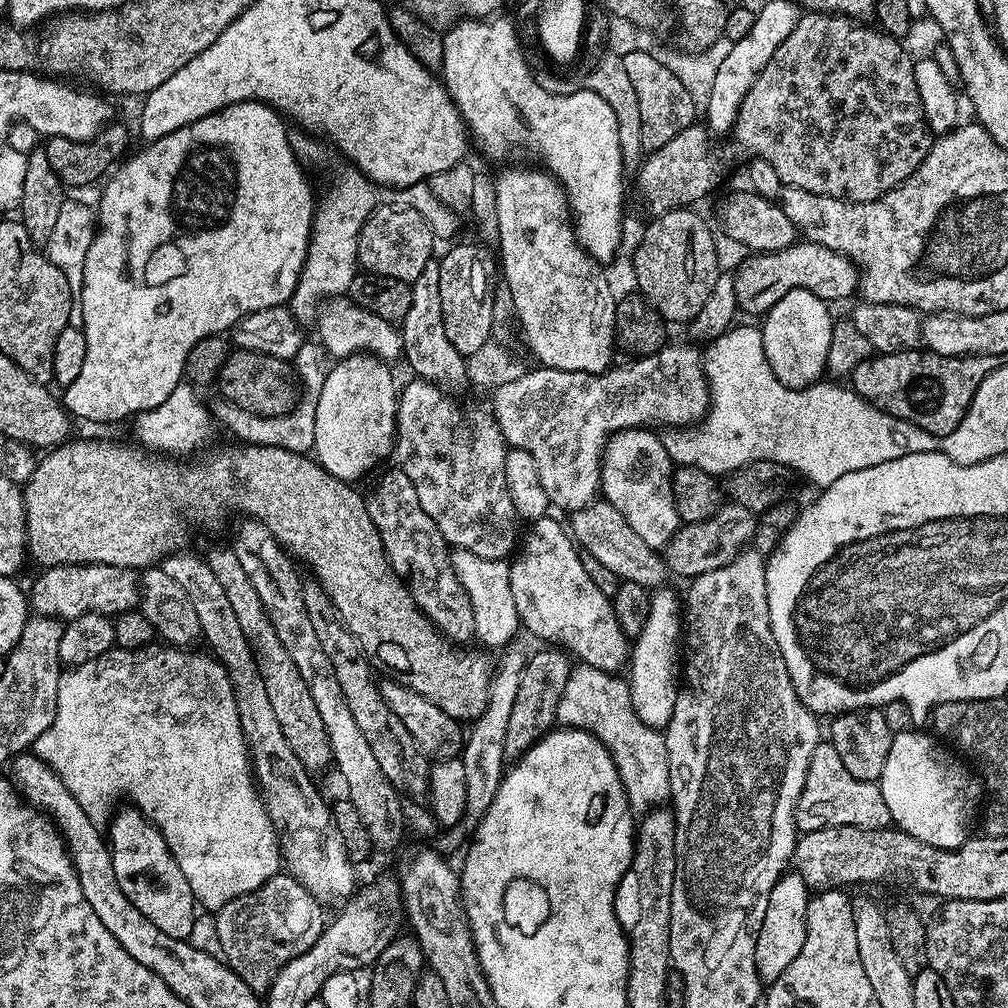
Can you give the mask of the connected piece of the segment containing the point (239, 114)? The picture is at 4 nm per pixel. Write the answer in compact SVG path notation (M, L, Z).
M257 100L231 104L162 138L145 143L144 149L137 156L129 155L107 177L103 185L104 193L100 196L94 242L90 242L82 278L80 301L83 330L86 334L86 363L82 365L82 374L78 374L78 378L74 378L74 382L70 382L70 386L62 392L62 403L73 417L81 416L82 419L93 420L96 424L112 424L115 420L128 420L142 411L160 406L184 380L186 354L190 354L190 350L194 350L194 346L198 346L202 338L227 333L251 312L279 308L289 303L306 262L317 201L314 198L312 200L312 184L304 173L305 165L297 160L294 150L291 149L288 141L289 129L283 123L285 124L285 121L280 113L268 104L260 104Z

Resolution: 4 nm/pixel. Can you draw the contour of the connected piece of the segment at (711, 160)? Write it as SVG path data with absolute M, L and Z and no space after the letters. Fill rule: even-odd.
M693 122L689 128L682 130L682 134L674 134L670 142L661 148L653 148L647 153L646 159L641 163L638 169L636 184L640 187L640 196L653 208L653 213L668 212L672 208L686 208L696 206L696 203L711 190L716 184L716 179L720 176L720 160L716 157L714 149L708 145L710 133L707 127Z

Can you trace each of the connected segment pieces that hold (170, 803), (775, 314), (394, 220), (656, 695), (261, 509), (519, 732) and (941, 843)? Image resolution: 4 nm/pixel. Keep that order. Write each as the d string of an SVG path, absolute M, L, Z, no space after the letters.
M156 642L146 648L115 647L98 658L90 658L90 662L82 662L76 668L68 668L60 677L54 722L50 722L46 731L37 738L34 752L42 762L46 762L54 769L62 786L66 786L66 790L74 794L74 802L78 802L78 806L86 810L86 818L90 818L90 822L94 822L96 828L103 829L109 823L117 807L116 800L129 796L132 799L129 801L134 807L160 831L162 838L166 838L166 846L170 846L170 854L174 854L174 862L178 862L182 874L186 874L186 882L190 882L190 890L194 894L197 905L201 909L219 910L222 906L226 906L226 902L247 892L258 890L258 886L262 886L281 871L281 841L278 839L277 827L272 824L268 816L265 801L258 795L257 787L254 785L249 745L245 741L243 726L239 722L231 678L224 665L214 655L203 656L200 652L192 651L196 650L189 650L184 646L161 646Z
M790 290L786 298L782 298L763 317L762 331L764 333L764 353L770 362L770 370L788 388L808 388L817 383L825 375L830 354L830 338L834 316L828 313L829 305L818 298L810 290Z
M378 208L362 226L357 248L359 267L368 274L411 282L418 278L418 274L422 274L422 270L426 270L426 262L433 259L432 244L434 237L431 226L417 210Z
M668 586L653 591L651 598L650 615L646 618L646 626L642 626L642 634L635 636L630 648L628 681L631 690L631 704L634 706L635 713L638 714L638 718L641 718L646 726L662 730L668 726L670 718L673 716L682 674L682 604L681 601L680 604L676 601L675 594L668 589Z
M75 440L45 451L37 459L34 478L22 488L26 548L40 566L105 564L133 570L150 568L187 545L184 543L191 524L212 524L233 508L264 524L289 556L312 571L309 573L330 594L338 614L342 614L369 664L381 677L422 694L457 722L473 722L486 710L493 661L488 661L483 651L459 652L459 647L442 639L388 561L382 538L367 512L365 497L359 496L349 481L334 478L311 455L278 446L241 443L238 448L224 448L193 464L175 464L175 459L149 454L140 446L131 448L112 440Z
M544 646L541 652L532 652L527 657L522 670L518 694L515 695L514 708L510 722L507 723L505 742L505 761L515 762L533 748L536 743L557 727L558 698L562 698L562 689L566 686L566 678L570 678L574 667L567 652L556 646Z
M916 731L893 735L878 781L880 793L900 831L938 849L956 849L971 837L970 830L982 804L983 783L965 761L960 762L935 737Z

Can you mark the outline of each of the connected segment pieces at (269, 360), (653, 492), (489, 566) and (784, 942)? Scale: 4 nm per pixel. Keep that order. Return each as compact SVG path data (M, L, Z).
M233 351L222 366L218 377L219 395L244 410L260 416L278 416L291 412L298 401L298 377L293 365L258 352Z
M644 426L627 428L624 432L615 432L608 439L608 444L604 447L604 457L600 463L600 492L603 499L607 500L610 506L614 506L614 510L618 510L622 518L626 518L630 530L634 530L634 534L638 534L638 538L642 538L646 546L663 550L676 536L682 521L674 506L674 490L672 489L674 462L666 450L663 439L652 432L655 431Z
M457 548L451 553L453 573L458 582L465 588L473 607L475 635L485 644L483 647L503 650L517 639L516 631L521 631L522 625L518 618L518 610L514 606L514 594L510 594L509 565L504 560L480 558L470 550Z
M794 870L785 871L770 890L766 902L766 918L762 918L762 930L758 930L758 942L754 946L754 962L758 966L761 981L771 982L782 978L786 966L802 954L802 942L806 942L806 914L810 889L808 883Z

